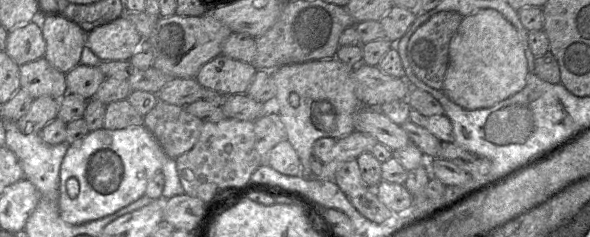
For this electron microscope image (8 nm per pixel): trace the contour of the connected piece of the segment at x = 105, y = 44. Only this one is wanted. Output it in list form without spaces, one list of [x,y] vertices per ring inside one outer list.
[[[123,16],[86,34],[86,45],[101,61],[129,60],[144,39]]]

